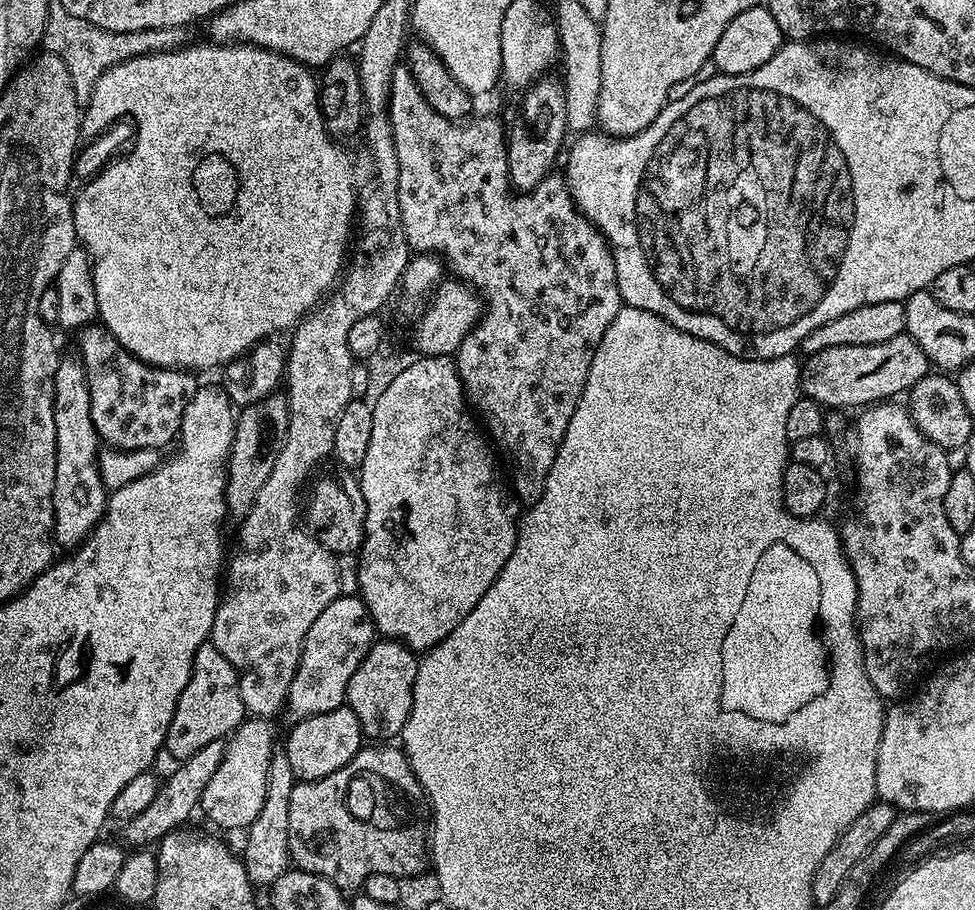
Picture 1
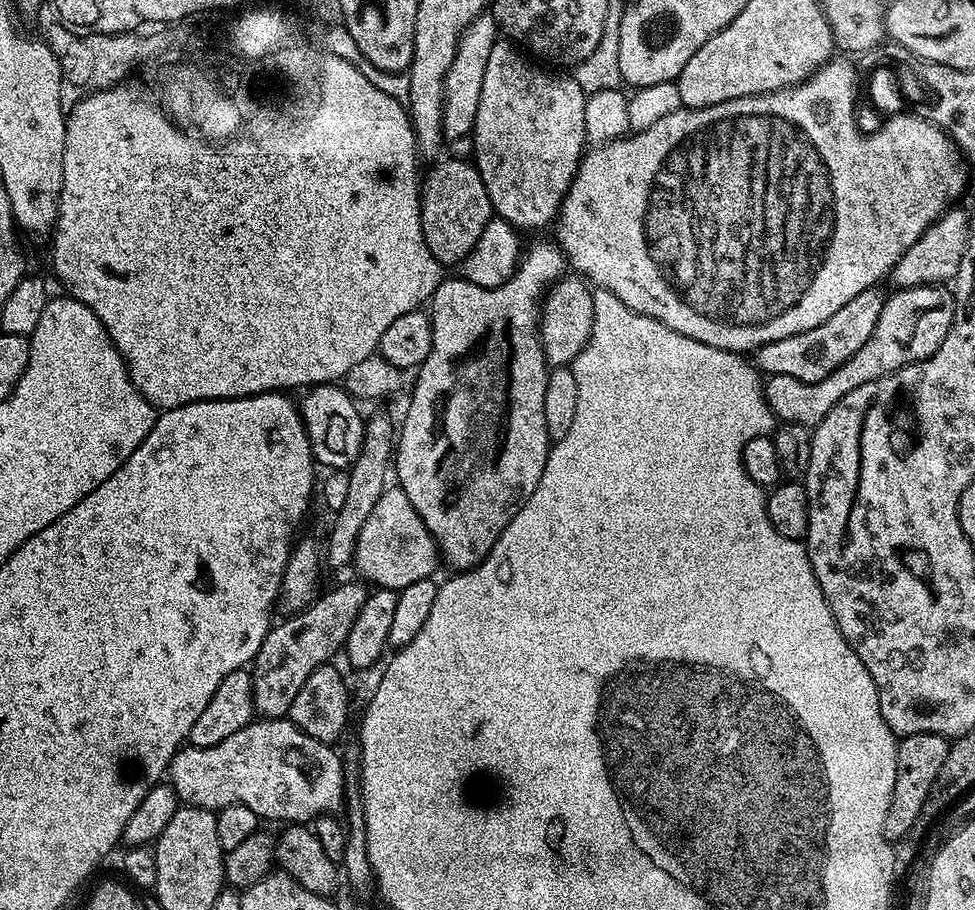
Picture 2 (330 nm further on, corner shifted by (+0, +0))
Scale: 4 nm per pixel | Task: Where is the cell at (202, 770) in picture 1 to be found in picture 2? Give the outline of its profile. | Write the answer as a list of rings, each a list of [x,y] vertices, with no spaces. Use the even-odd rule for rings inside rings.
[[[359,579],[356,580],[340,584],[329,592],[321,591],[303,612],[289,615],[284,618],[288,620],[281,624],[280,621],[273,623],[269,628],[250,665],[254,706],[261,717],[269,720],[287,717],[306,678],[310,678],[316,668],[337,659],[335,656],[343,649],[350,626],[354,626],[354,618],[358,618],[358,610],[362,610],[369,594],[369,589]]]

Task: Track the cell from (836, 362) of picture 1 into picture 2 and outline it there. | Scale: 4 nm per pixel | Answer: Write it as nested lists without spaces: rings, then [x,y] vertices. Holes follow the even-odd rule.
[[[927,284],[917,288],[902,288],[891,293],[884,301],[882,314],[878,314],[878,322],[874,326],[874,334],[866,338],[866,346],[858,350],[838,370],[834,370],[822,382],[802,382],[798,378],[790,378],[786,374],[768,376],[763,381],[764,397],[770,406],[773,417],[785,424],[807,424],[815,426],[850,390],[858,390],[858,386],[866,386],[866,382],[874,382],[878,378],[897,372],[908,364],[918,364],[930,358],[938,346],[942,346],[942,338],[950,330],[954,322],[954,298],[947,287],[938,284]]]

